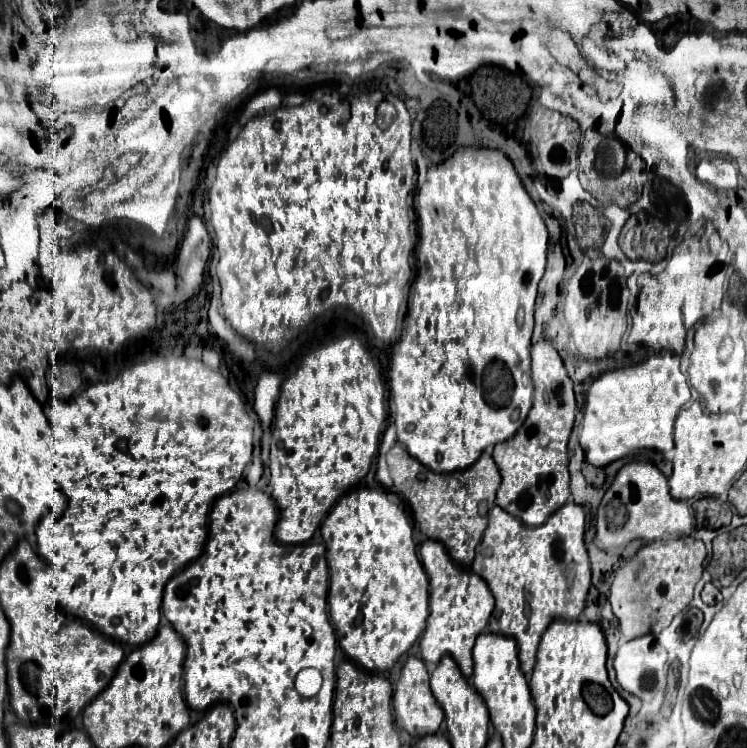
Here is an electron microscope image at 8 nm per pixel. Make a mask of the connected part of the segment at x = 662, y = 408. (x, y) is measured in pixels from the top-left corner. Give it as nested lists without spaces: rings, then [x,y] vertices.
[[[661,354],[645,358],[637,366],[627,366],[621,370],[601,374],[589,388],[585,416],[581,424],[579,442],[585,450],[585,460],[593,466],[607,466],[615,460],[631,456],[639,450],[657,450],[669,452],[673,448],[673,424],[679,410],[691,400],[691,388],[687,384],[685,374],[679,368],[679,356],[675,360],[667,360]]]

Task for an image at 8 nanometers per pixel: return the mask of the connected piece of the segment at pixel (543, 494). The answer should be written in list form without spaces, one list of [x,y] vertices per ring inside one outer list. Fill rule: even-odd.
[[[549,340],[531,346],[533,356],[533,406],[525,424],[513,440],[493,448],[495,464],[501,472],[501,486],[497,490],[497,506],[519,518],[525,526],[541,526],[553,512],[557,512],[571,496],[567,470],[567,442],[575,422],[575,394],[573,382],[567,376],[559,352]]]

